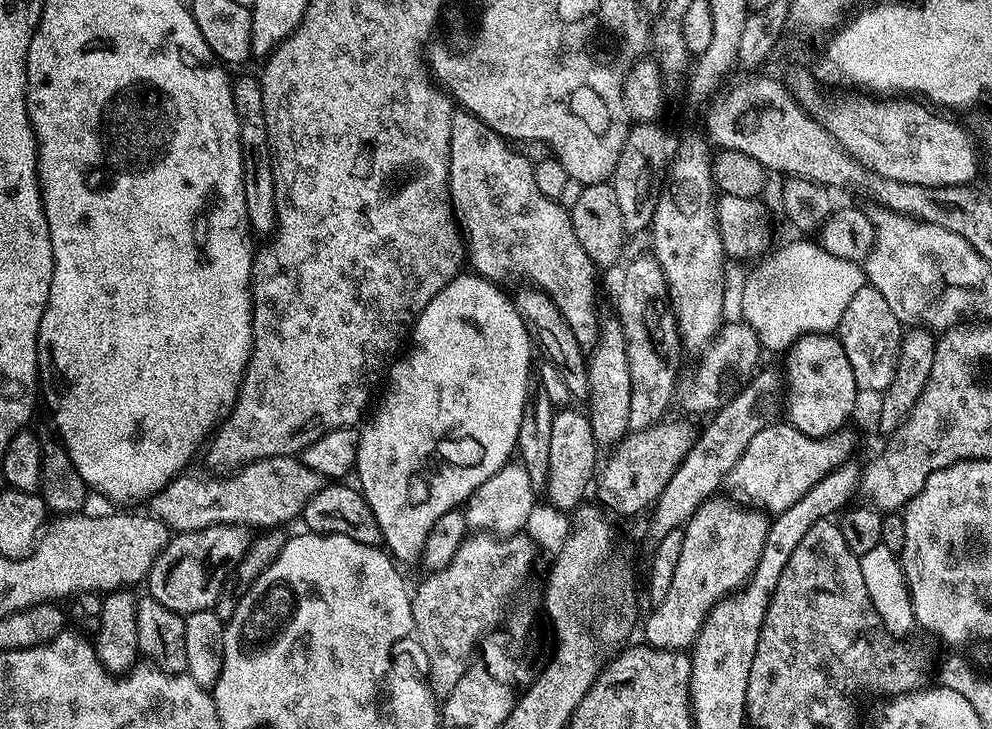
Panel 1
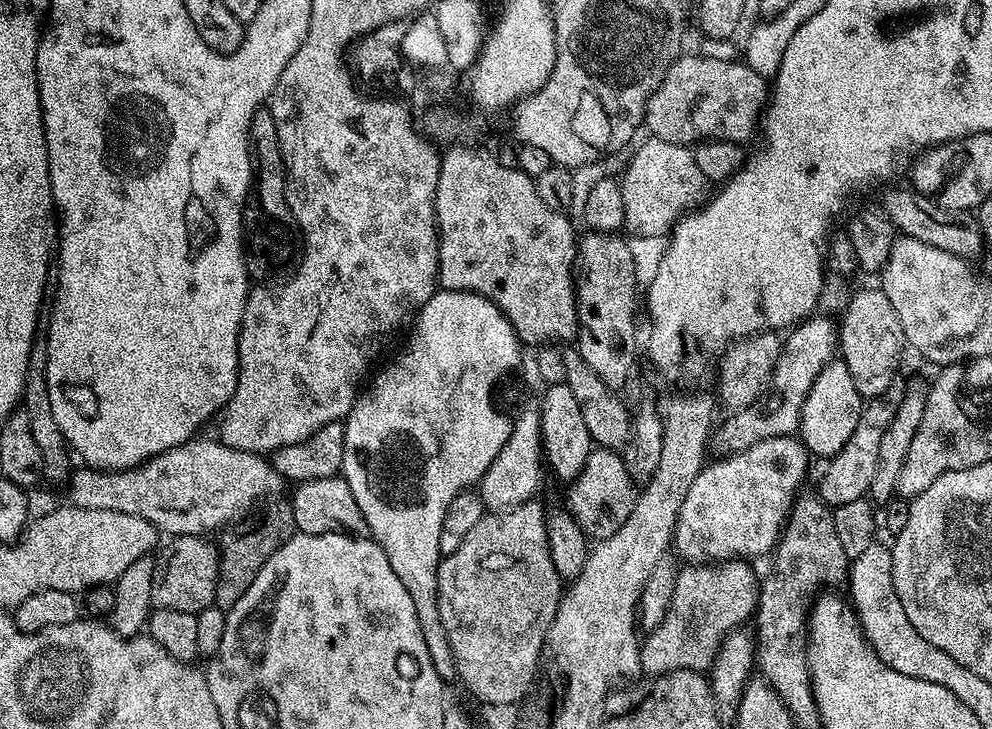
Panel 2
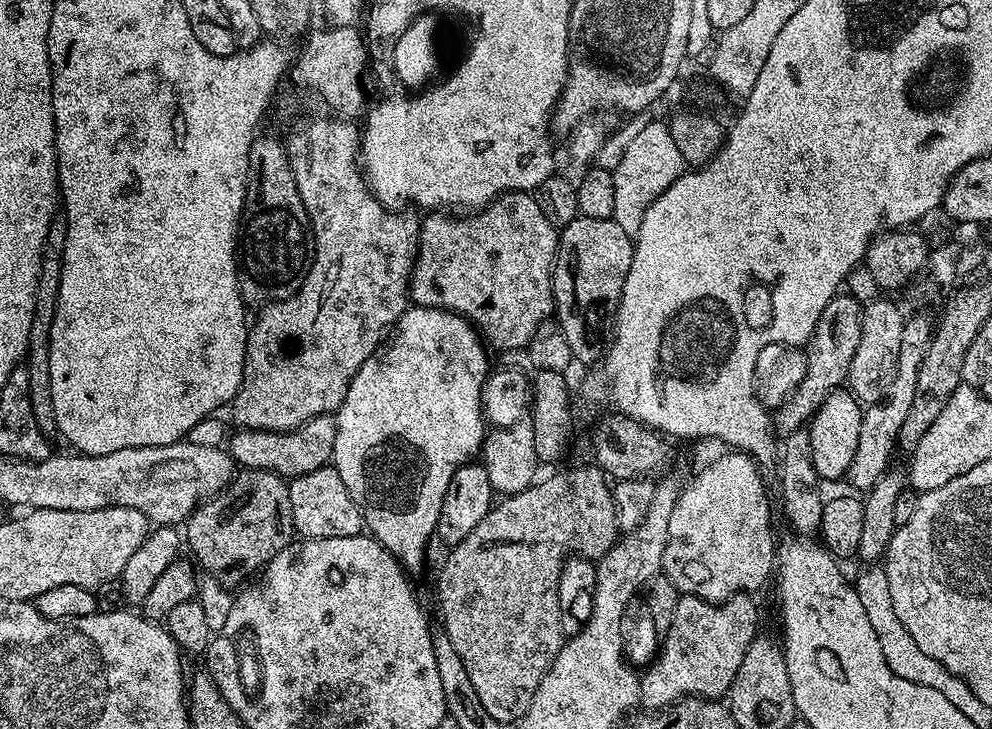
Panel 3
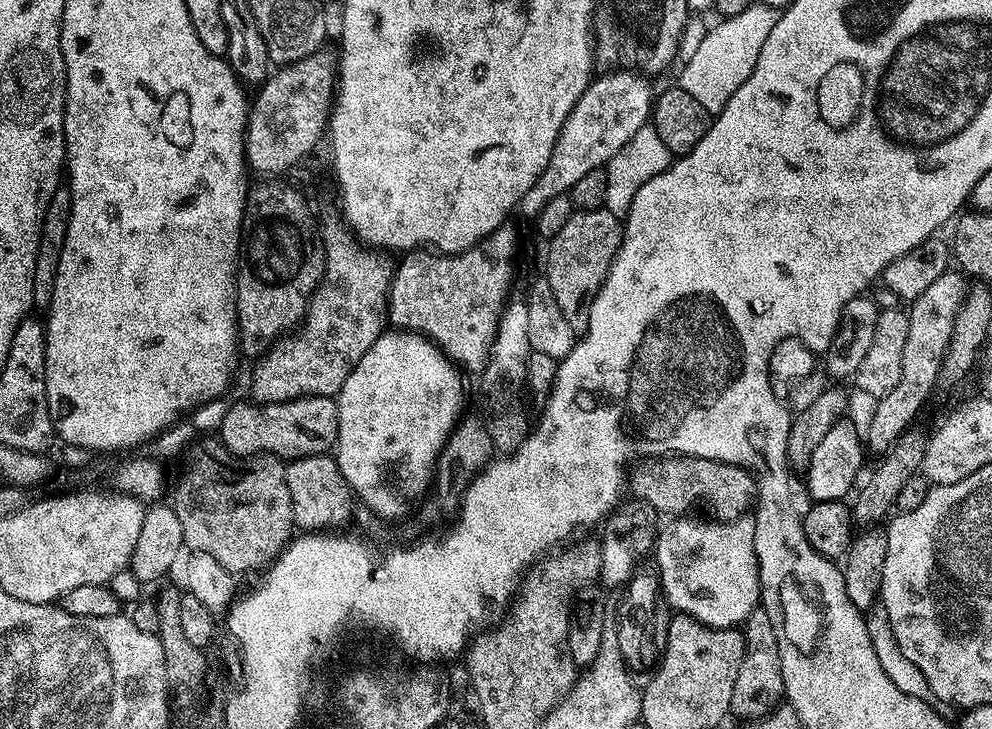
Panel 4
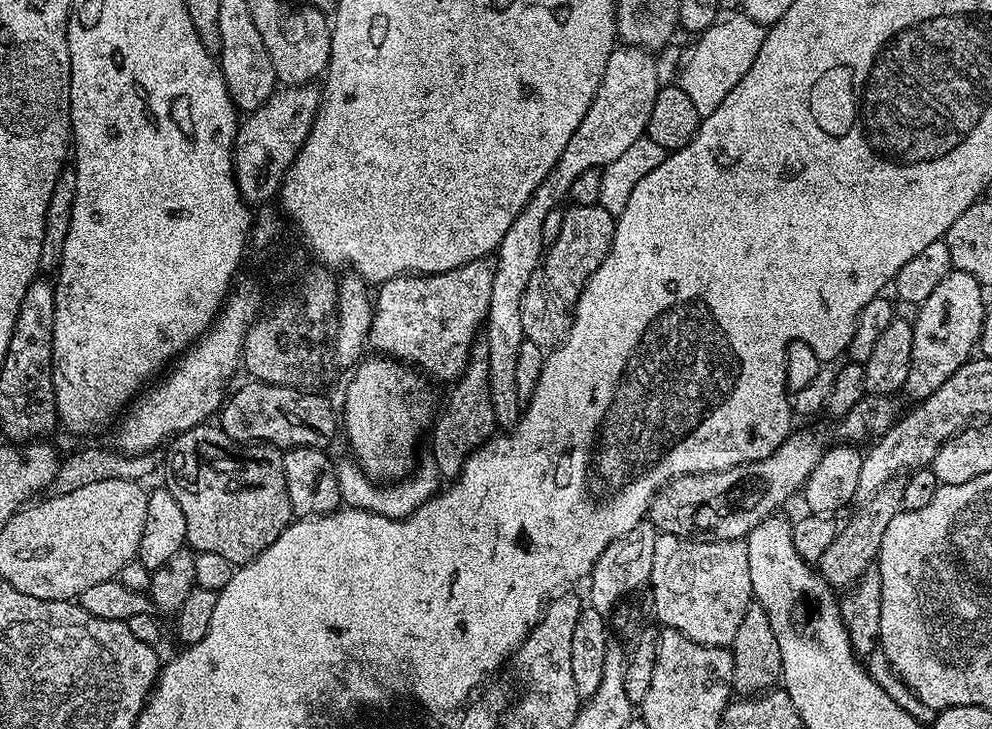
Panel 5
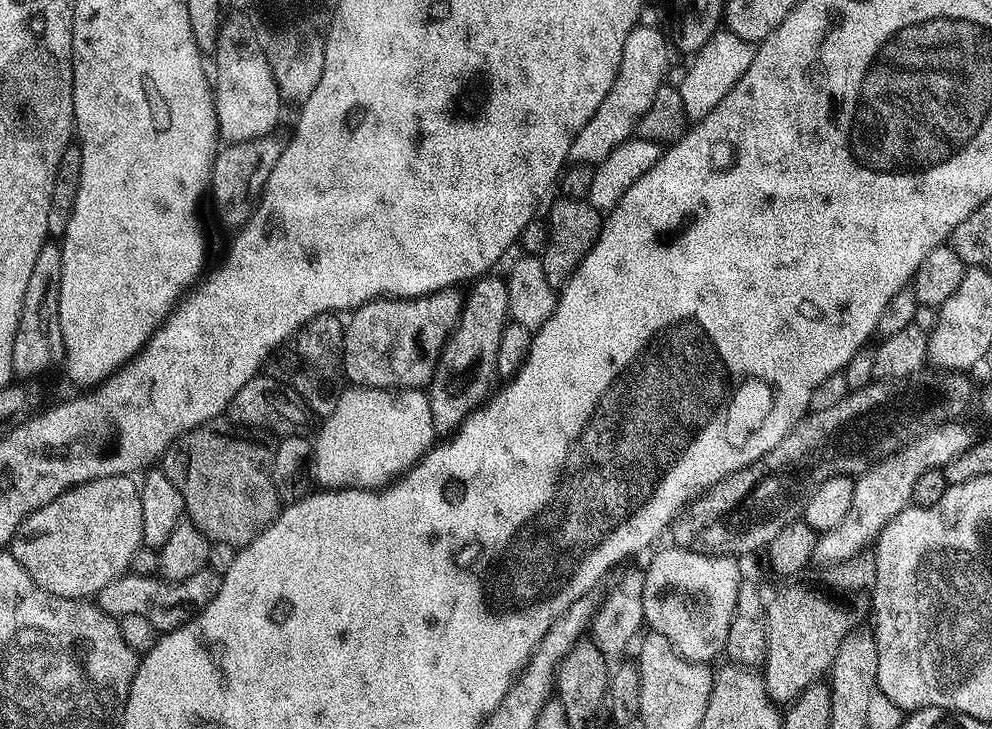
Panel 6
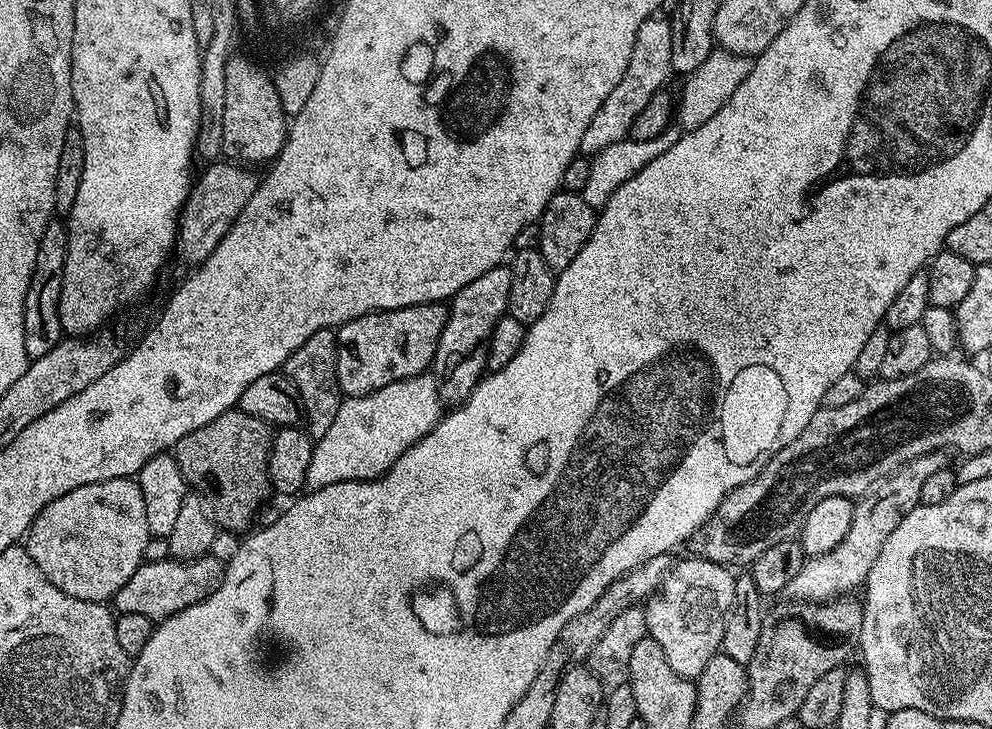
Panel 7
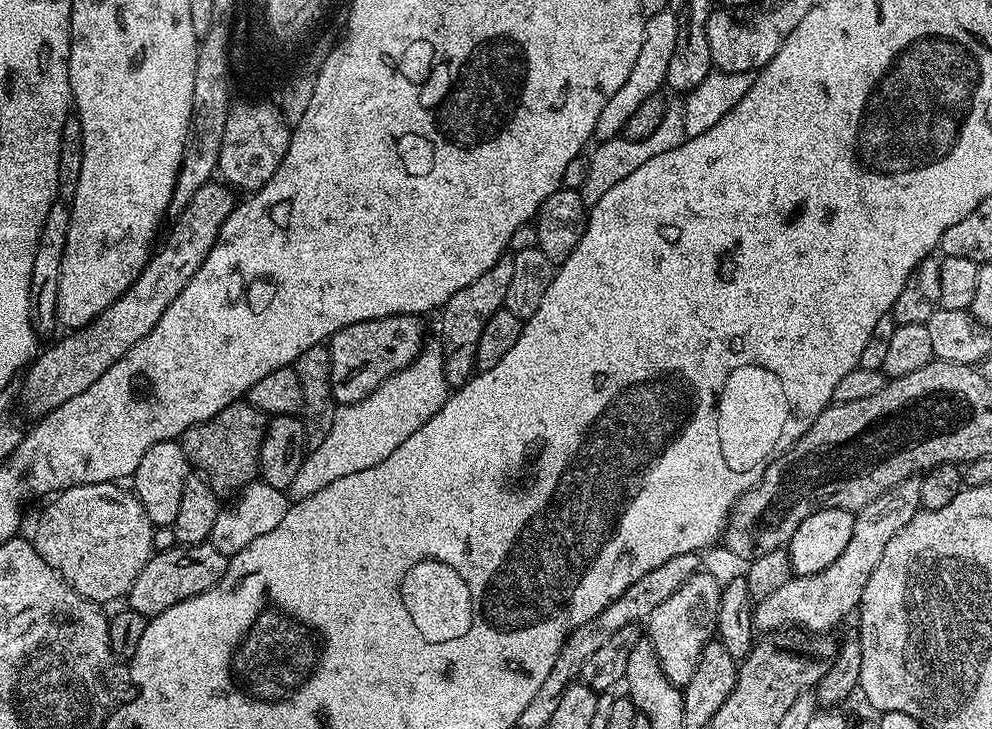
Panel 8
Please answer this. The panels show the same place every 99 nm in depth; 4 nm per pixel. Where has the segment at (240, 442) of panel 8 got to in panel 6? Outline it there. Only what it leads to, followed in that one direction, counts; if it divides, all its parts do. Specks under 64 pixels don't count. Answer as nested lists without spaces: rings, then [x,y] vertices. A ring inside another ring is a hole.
[[[217,418],[179,436],[162,457],[162,470],[166,478],[178,486],[178,494],[182,494],[184,511],[190,523],[212,544],[228,544],[237,550],[250,543],[258,533],[266,531],[275,522],[282,507],[280,495],[276,493],[272,481],[273,445],[248,432],[251,431],[227,419]]]

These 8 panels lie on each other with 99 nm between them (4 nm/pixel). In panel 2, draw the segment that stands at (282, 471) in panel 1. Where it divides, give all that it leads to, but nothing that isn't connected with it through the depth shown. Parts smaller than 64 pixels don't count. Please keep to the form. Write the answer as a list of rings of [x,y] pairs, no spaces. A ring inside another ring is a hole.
[[[193,438],[152,456],[137,468],[123,468],[120,472],[101,472],[98,468],[80,466],[73,471],[66,481],[71,507],[86,510],[114,510],[122,514],[134,514],[155,526],[157,533],[165,537],[204,536],[204,528],[223,529],[231,525],[255,500],[263,501],[277,495],[280,487],[286,484],[284,477],[274,470],[271,459],[255,452],[234,450],[221,444],[219,439],[200,440]]]

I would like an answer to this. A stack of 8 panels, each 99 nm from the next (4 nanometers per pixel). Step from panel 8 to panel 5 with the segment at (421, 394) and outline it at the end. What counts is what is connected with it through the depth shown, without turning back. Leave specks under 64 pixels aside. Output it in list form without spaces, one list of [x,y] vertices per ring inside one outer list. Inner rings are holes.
[[[428,454],[421,455],[415,461],[410,478],[389,483],[387,486],[371,480],[360,469],[359,464],[353,462],[351,459],[348,460],[342,461],[341,464],[337,463],[334,469],[336,472],[336,481],[338,482],[340,503],[349,508],[357,508],[363,512],[373,512],[391,520],[404,520],[410,512],[413,512],[418,506],[425,504],[431,496],[436,495],[442,488],[442,477],[438,466],[432,460],[431,455]]]

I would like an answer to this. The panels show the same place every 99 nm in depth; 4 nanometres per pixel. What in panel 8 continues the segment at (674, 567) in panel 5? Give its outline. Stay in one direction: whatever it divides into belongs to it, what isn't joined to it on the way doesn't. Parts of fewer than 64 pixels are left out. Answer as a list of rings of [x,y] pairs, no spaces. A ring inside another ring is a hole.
[[[701,570],[678,586],[678,590],[674,590],[674,594],[648,616],[647,639],[652,641],[662,674],[666,674],[671,684],[683,686],[690,682],[702,650],[716,636],[721,587],[721,581],[716,581],[707,570]]]

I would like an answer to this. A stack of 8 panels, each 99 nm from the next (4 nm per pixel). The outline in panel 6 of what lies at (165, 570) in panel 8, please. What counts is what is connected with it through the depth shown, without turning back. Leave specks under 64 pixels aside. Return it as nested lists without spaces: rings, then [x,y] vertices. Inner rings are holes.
[[[209,567],[198,570],[198,574],[190,578],[175,582],[157,578],[155,575],[154,577],[132,575],[119,576],[114,578],[114,582],[102,586],[102,590],[98,590],[98,594],[94,597],[94,602],[100,611],[108,616],[119,618],[126,614],[139,614],[142,618],[147,618],[160,634],[181,628],[186,622],[195,618],[207,604],[214,602],[222,579],[221,573],[213,572]]]

